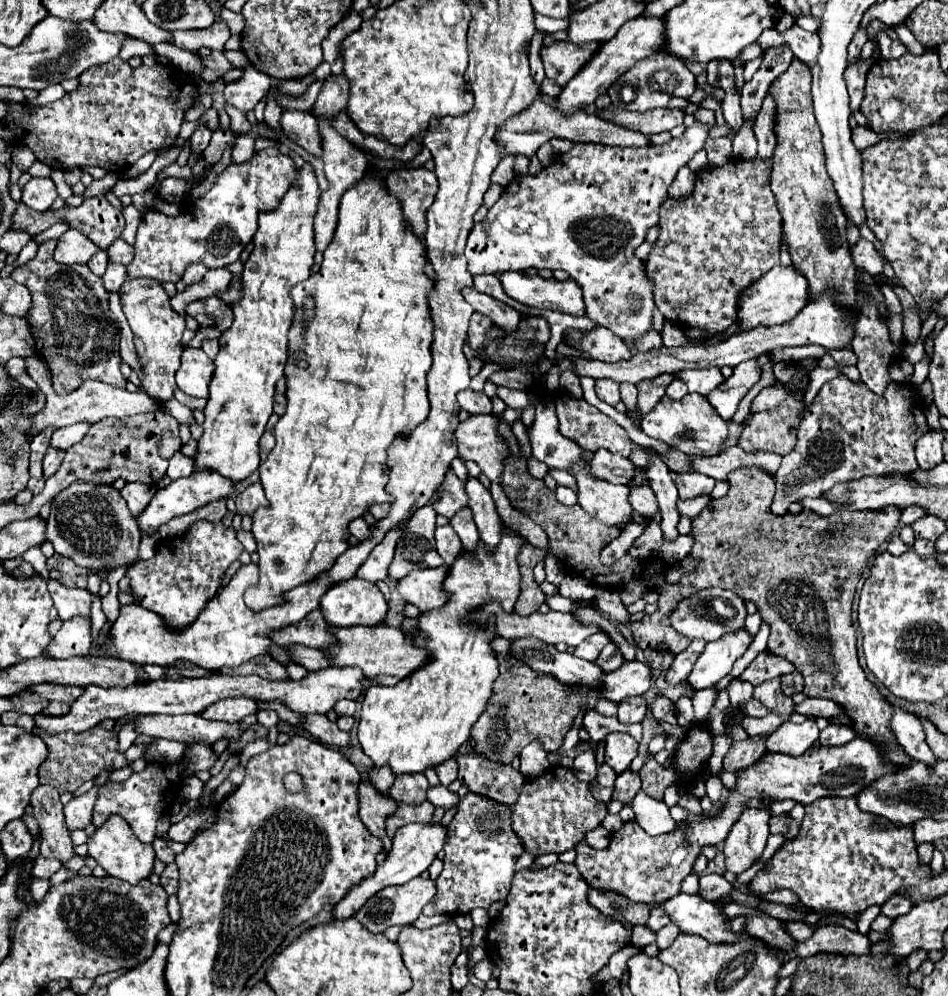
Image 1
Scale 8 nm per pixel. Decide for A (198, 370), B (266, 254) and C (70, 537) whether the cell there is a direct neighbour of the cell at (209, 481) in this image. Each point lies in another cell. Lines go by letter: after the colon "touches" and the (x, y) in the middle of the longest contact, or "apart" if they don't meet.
A: apart
B: touches (218, 472)
C: touches (138, 525)

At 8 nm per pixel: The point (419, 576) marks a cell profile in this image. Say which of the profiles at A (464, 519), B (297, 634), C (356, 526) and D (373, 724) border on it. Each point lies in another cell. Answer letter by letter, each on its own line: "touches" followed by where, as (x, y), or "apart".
A: apart
B: apart
C: apart
D: touches (444, 590)

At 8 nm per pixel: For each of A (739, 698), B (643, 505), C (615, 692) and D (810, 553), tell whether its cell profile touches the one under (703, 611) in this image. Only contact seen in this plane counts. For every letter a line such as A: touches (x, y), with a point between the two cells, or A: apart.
A: apart
B: apart
C: apart
D: touches (695, 593)

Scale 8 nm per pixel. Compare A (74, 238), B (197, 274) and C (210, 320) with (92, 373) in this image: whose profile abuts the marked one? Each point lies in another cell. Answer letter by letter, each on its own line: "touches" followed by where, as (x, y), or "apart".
A: touches (64, 263)
B: apart
C: apart

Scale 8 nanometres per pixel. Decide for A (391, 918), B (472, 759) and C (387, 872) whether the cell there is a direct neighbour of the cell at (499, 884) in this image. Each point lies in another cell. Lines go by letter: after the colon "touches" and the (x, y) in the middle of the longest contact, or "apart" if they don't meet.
A: touches (431, 898)
B: touches (491, 797)
C: touches (446, 837)

